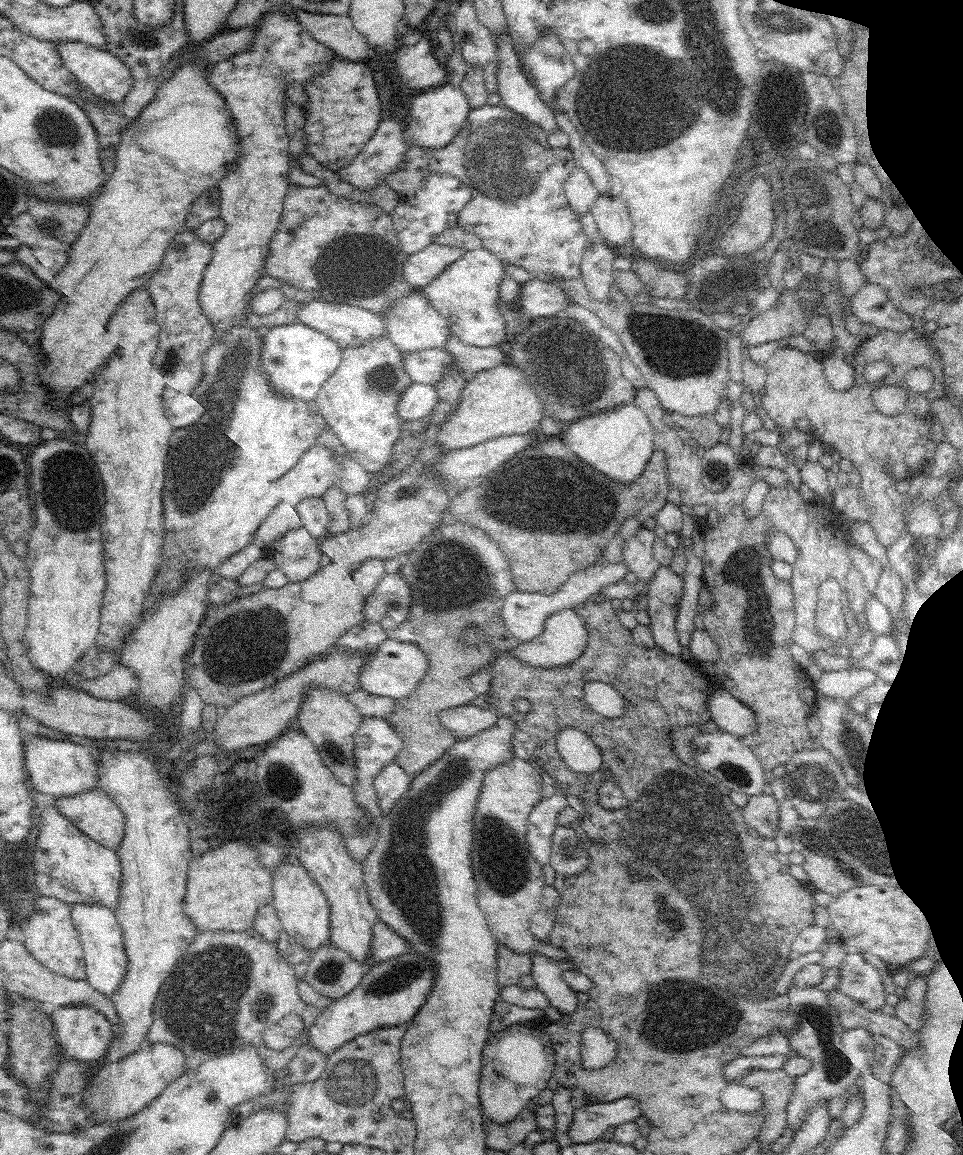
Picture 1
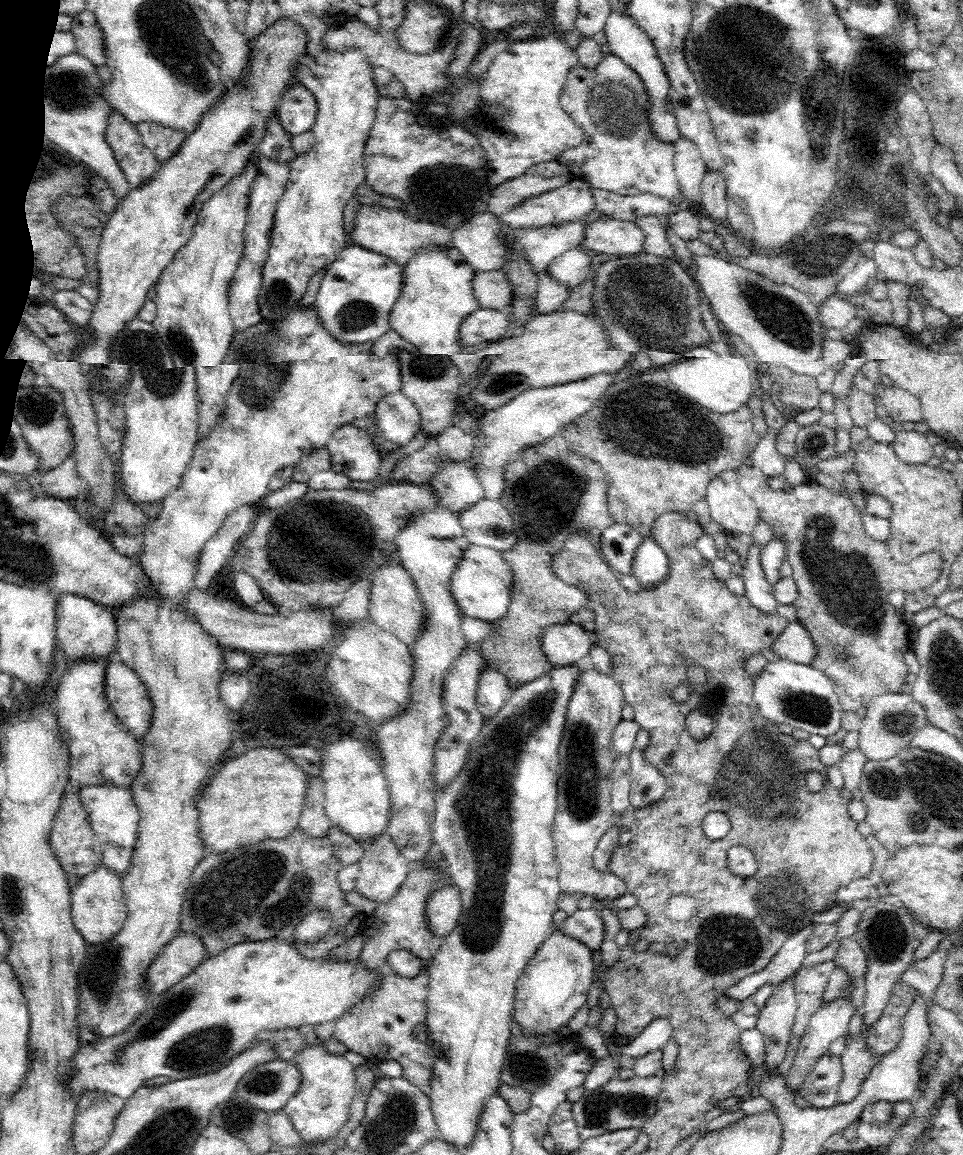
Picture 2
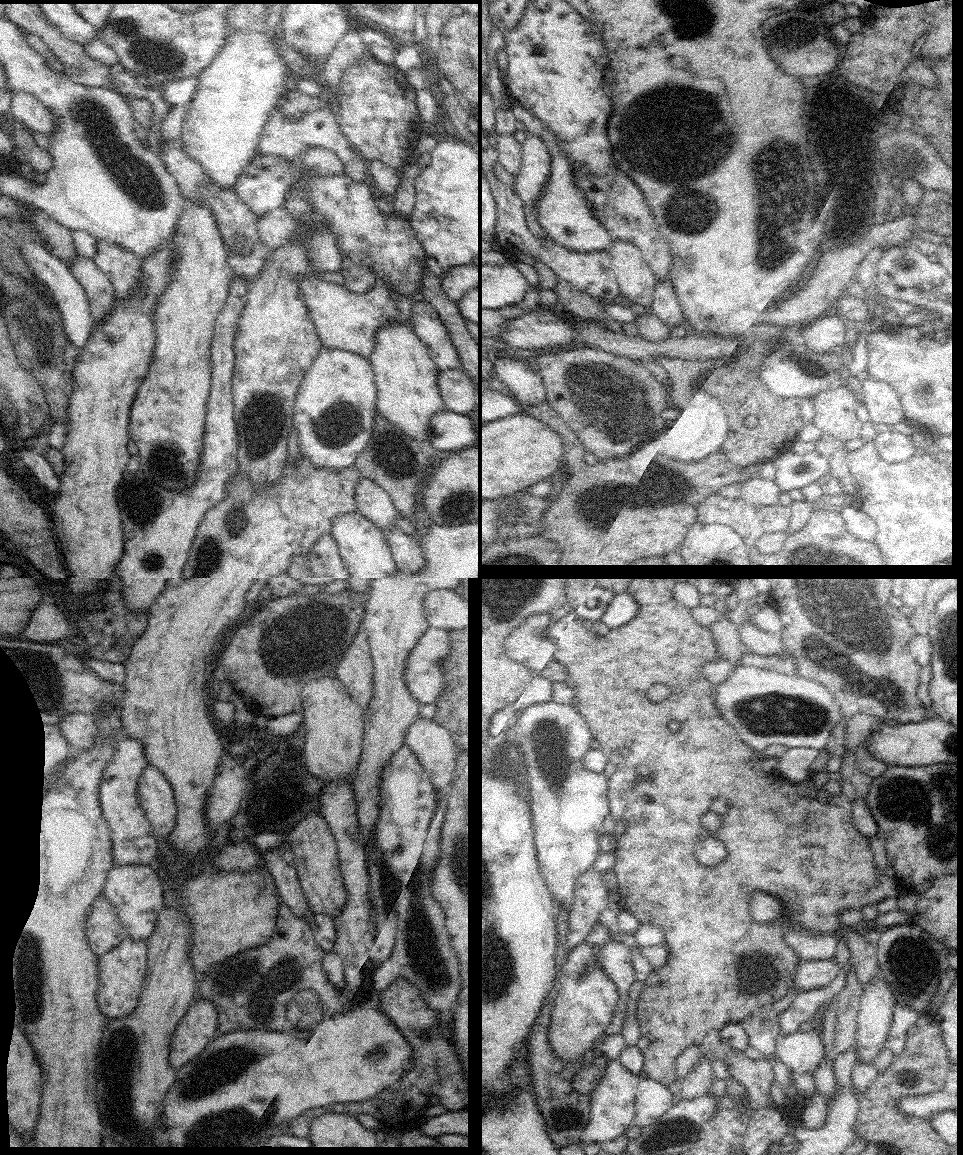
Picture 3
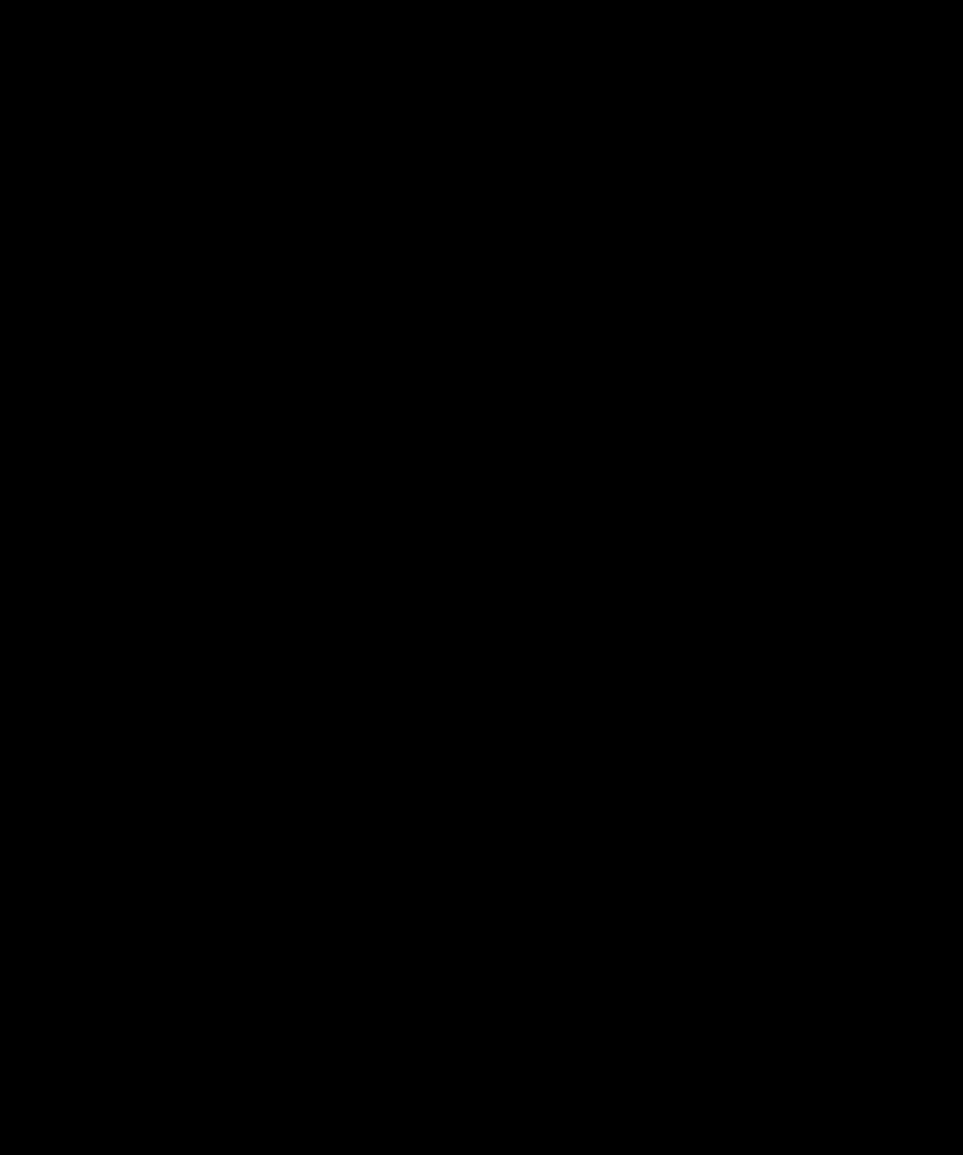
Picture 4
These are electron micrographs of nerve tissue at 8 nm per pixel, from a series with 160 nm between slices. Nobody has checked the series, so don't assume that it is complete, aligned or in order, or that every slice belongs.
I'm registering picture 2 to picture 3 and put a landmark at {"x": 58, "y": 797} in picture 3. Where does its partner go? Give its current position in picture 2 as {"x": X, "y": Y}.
{"x": 24, "y": 684}

